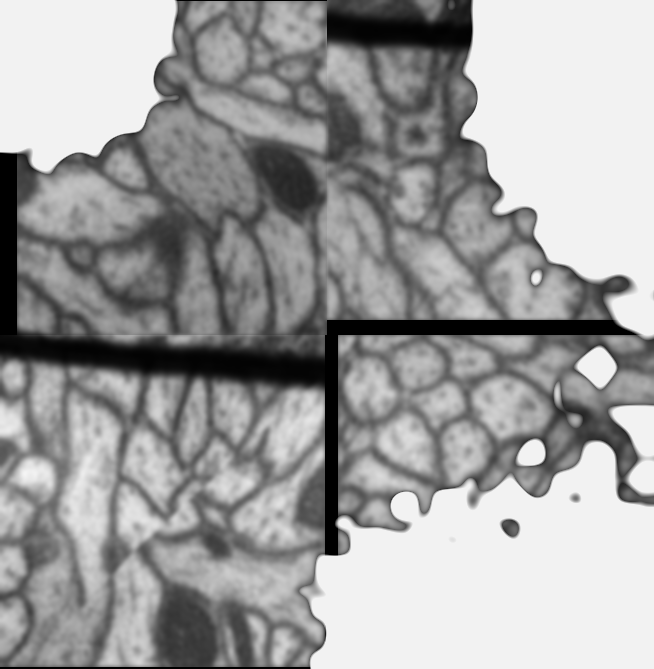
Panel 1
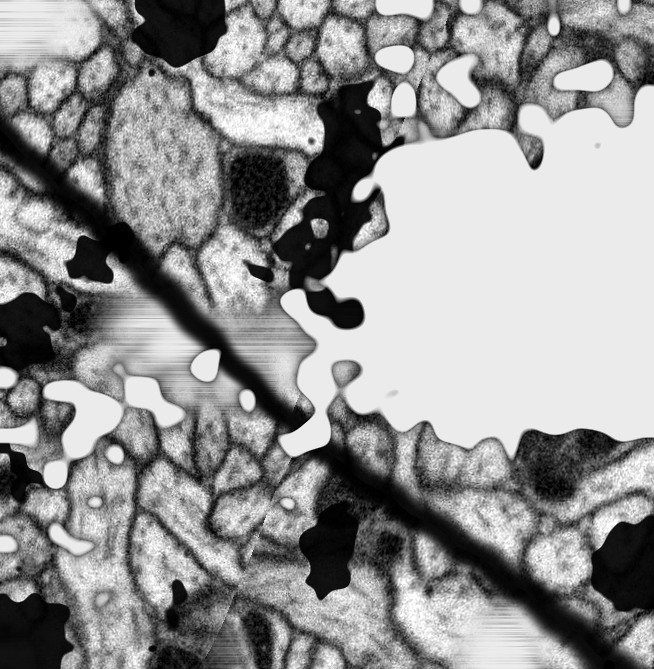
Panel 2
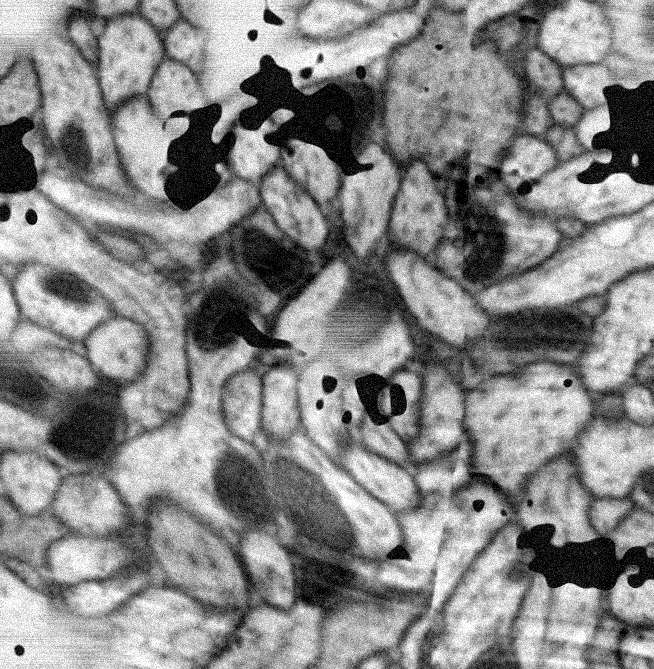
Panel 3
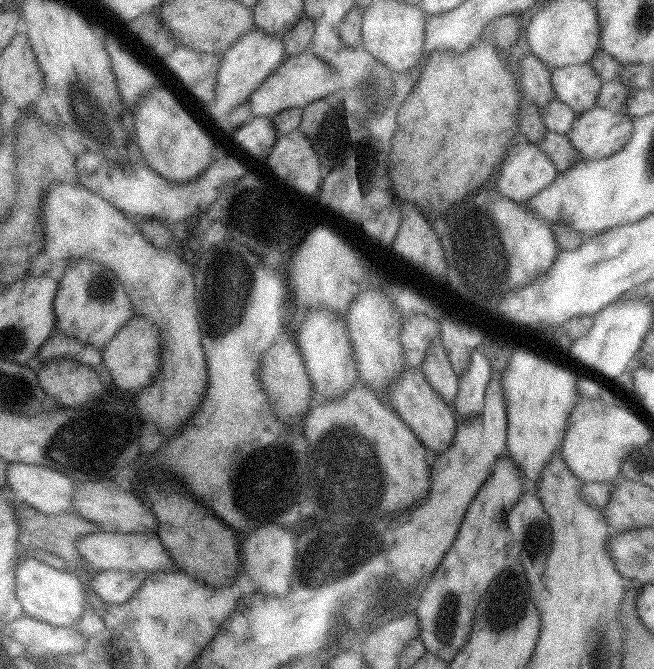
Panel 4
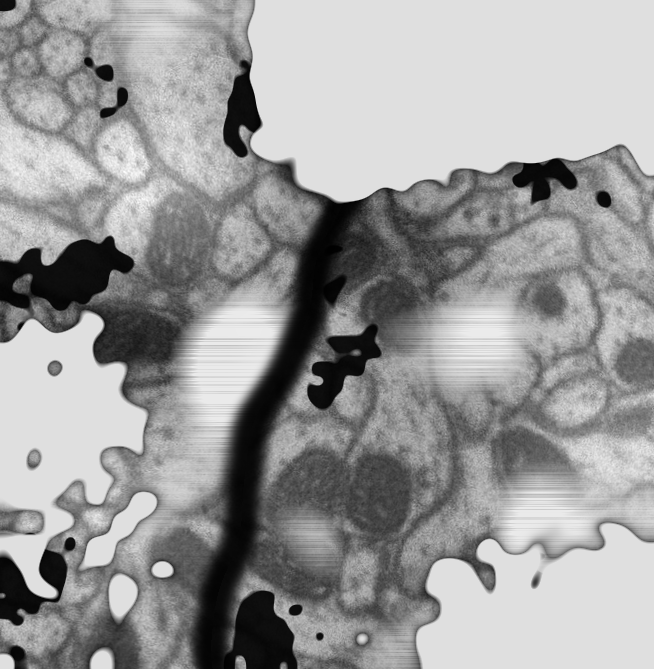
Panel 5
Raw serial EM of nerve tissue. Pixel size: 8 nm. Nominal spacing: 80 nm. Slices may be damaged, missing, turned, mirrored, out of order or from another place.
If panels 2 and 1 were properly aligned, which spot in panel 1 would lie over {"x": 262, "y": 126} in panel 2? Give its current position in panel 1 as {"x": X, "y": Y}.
{"x": 265, "y": 126}

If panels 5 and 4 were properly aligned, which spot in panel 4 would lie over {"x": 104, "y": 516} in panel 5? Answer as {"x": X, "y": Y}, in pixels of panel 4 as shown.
{"x": 584, "y": 495}

